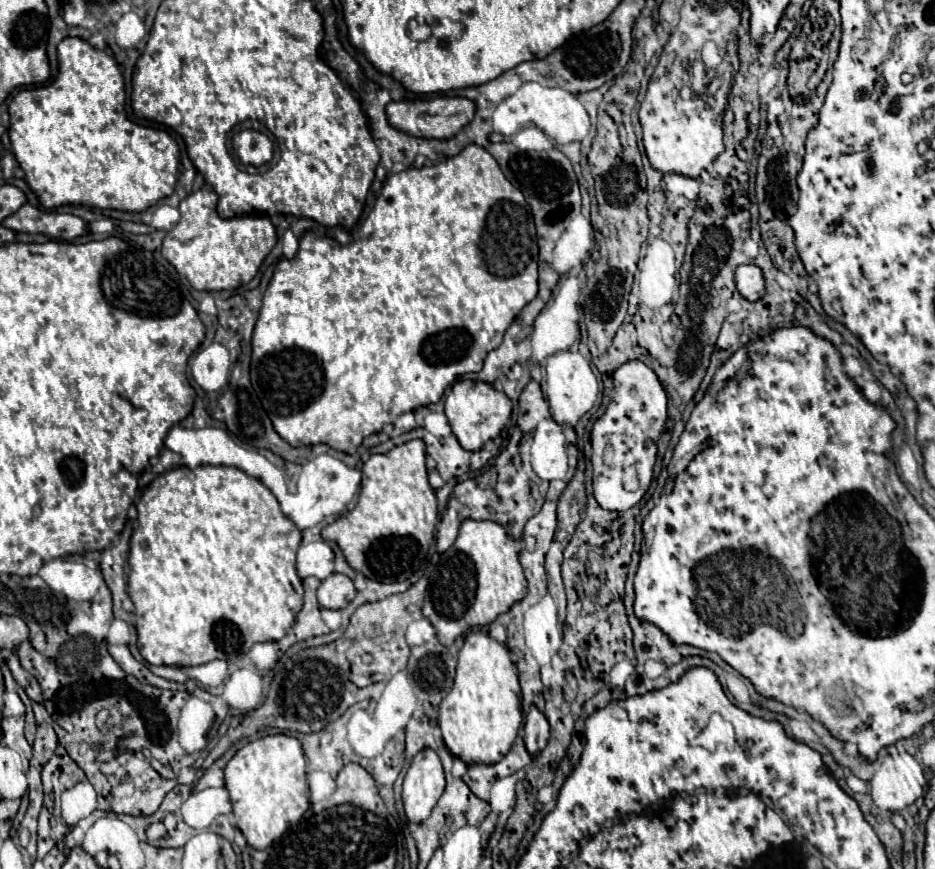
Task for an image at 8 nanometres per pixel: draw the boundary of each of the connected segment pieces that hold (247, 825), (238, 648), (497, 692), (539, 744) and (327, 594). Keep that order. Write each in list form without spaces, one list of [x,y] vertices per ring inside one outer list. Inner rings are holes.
[[[286,734],[264,736],[240,748],[236,756],[226,764],[226,790],[232,800],[232,814],[236,826],[248,840],[248,846],[256,850],[268,848],[296,824],[310,808],[306,760],[302,746],[296,738]]]
[[[180,466],[168,470],[152,480],[152,484],[142,492],[138,504],[138,534],[132,534],[130,556],[128,556],[128,594],[136,606],[136,630],[140,654],[148,664],[166,664],[166,666],[198,666],[210,660],[230,660],[234,656],[246,654],[256,642],[274,642],[280,640],[286,630],[294,624],[296,614],[302,608],[302,590],[294,584],[300,584],[296,574],[296,550],[302,542],[302,534],[296,524],[286,518],[280,510],[274,494],[256,478],[250,478],[246,472],[228,466],[198,466],[194,470]]]
[[[470,632],[458,656],[454,686],[438,706],[438,726],[446,748],[466,764],[496,764],[514,744],[522,724],[522,694],[510,650],[486,632]]]
[[[532,706],[524,724],[524,742],[528,752],[530,754],[542,752],[544,746],[548,744],[548,736],[550,736],[550,724],[546,716],[536,706]]]
[[[332,574],[328,576],[320,588],[318,588],[318,602],[322,608],[330,610],[342,610],[352,602],[356,596],[356,588],[352,580],[344,574]]]

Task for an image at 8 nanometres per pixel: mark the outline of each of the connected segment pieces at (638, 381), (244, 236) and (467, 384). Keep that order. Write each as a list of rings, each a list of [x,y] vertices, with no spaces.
[[[640,360],[626,362],[614,372],[614,400],[606,408],[604,416],[594,422],[592,428],[592,466],[594,466],[594,496],[606,510],[624,512],[640,502],[650,482],[638,482],[638,490],[624,490],[622,476],[626,466],[638,468],[638,478],[652,478],[656,460],[656,440],[666,424],[666,392],[656,374]]]
[[[210,186],[188,194],[178,208],[182,214],[180,222],[166,232],[162,242],[162,256],[194,290],[220,292],[248,284],[276,244],[276,230],[268,216],[238,216],[224,220],[216,212],[216,202],[218,196]]]
[[[474,380],[456,382],[450,388],[444,404],[446,404],[444,412],[454,436],[460,440],[460,446],[468,448],[470,452],[476,452],[476,448],[482,448],[488,440],[496,438],[506,426],[512,412],[512,402],[504,392],[498,392],[494,386],[486,382],[474,382]]]

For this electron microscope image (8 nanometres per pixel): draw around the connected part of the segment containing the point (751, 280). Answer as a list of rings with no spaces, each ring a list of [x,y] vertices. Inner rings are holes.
[[[754,264],[738,266],[734,272],[734,282],[738,292],[750,302],[756,302],[764,296],[764,276],[762,270]]]

